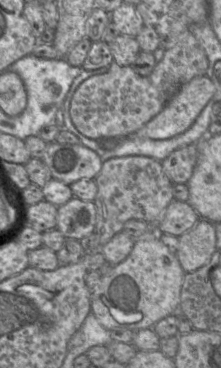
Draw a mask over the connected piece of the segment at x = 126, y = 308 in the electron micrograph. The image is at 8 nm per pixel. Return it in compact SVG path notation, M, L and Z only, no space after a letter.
M155 225L155 232L151 236L145 236L144 238L135 239L134 247L129 256L121 263L115 265L115 267L109 274L102 276L99 284L95 288L91 289L91 312L96 316L100 324L109 331L113 329L129 329L137 331L145 328L153 328L153 326L158 321L169 315L176 313L176 311L179 310L180 294L185 274L186 272L183 270L176 254L173 254L169 250L169 248L160 240L159 233L156 230Z

